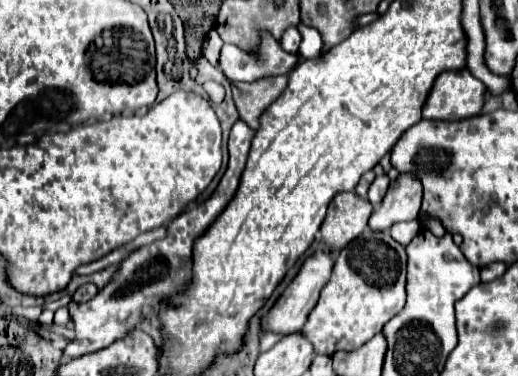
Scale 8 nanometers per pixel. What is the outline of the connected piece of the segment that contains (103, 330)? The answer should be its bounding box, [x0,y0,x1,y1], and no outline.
[64,121,254,357]

